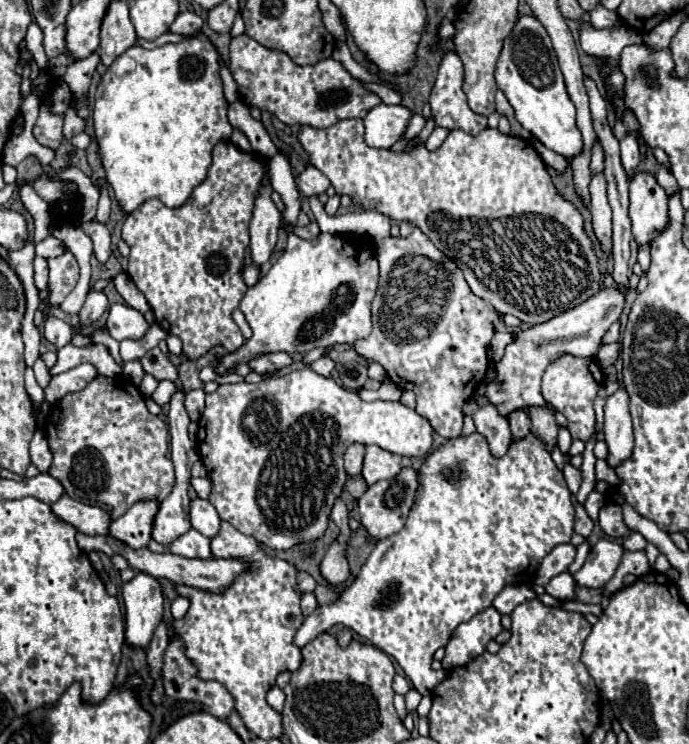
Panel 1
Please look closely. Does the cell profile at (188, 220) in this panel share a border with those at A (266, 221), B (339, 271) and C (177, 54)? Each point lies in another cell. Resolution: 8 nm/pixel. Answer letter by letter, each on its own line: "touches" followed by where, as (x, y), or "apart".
A: touches (253, 210)
B: touches (242, 297)
C: touches (193, 188)

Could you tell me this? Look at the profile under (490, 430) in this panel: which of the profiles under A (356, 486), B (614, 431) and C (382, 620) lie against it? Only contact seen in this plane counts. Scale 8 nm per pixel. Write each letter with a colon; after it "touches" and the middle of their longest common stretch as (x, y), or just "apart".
A: apart
B: apart
C: touches (490, 447)

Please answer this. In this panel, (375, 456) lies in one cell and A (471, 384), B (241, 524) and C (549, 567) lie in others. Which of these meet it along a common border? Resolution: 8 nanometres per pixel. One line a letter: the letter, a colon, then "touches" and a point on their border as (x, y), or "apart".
A: apart
B: touches (384, 449)
C: apart

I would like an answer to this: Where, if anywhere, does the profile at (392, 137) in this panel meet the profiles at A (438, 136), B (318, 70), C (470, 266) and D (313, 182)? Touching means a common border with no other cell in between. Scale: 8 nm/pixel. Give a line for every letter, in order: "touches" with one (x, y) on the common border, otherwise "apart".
A: apart
B: touches (371, 109)
C: touches (365, 140)
D: apart

